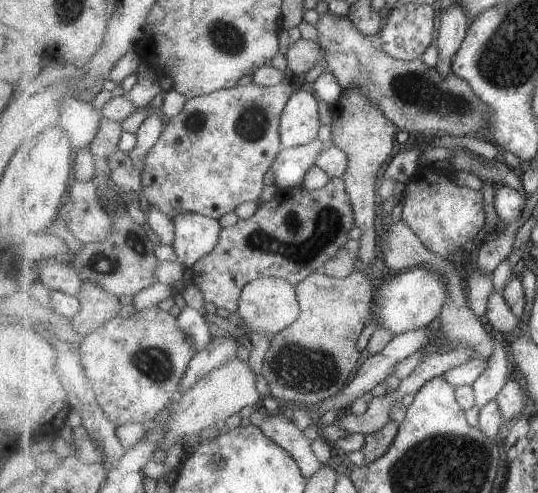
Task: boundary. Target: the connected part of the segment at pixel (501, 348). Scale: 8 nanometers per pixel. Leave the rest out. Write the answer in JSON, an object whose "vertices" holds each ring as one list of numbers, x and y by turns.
{"vertices":[[495,336,495,340,495,350,489,358,489,368,473,384,476,404,479,407,495,399,509,378,513,376,508,373,506,345,501,337]]}

